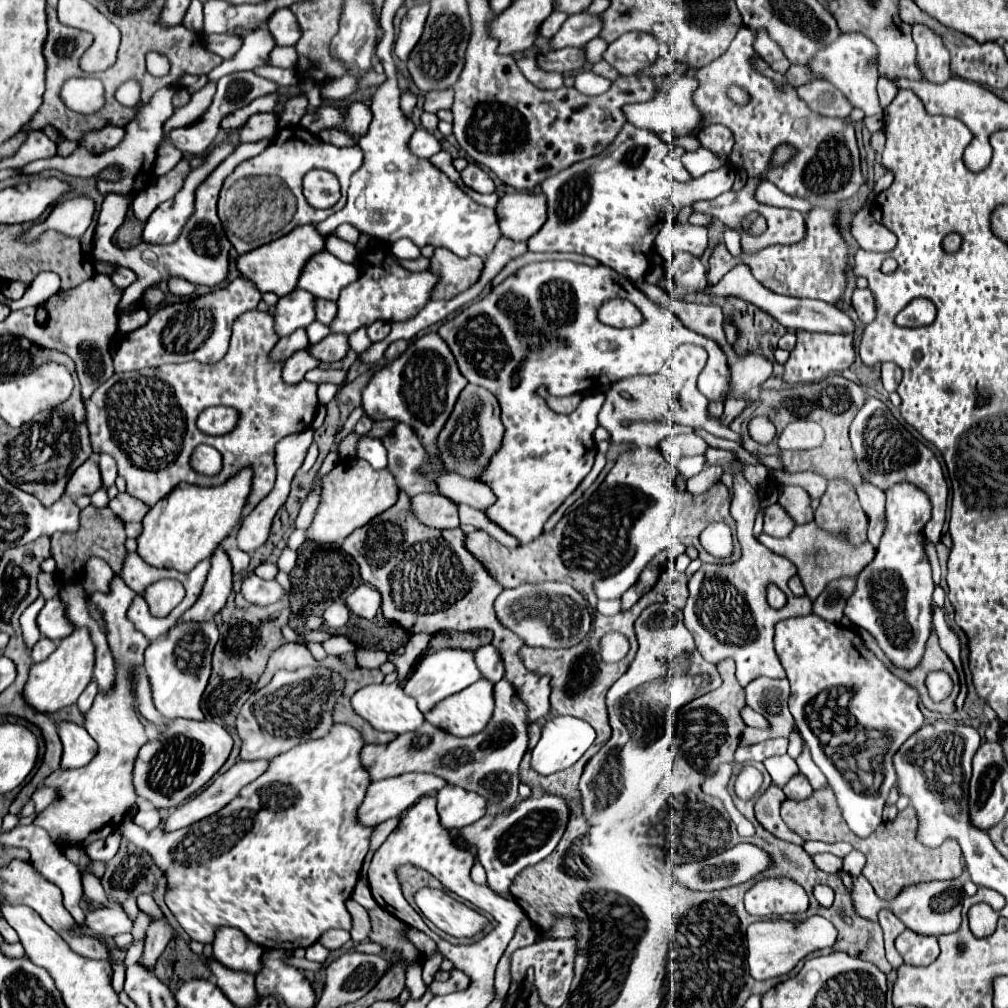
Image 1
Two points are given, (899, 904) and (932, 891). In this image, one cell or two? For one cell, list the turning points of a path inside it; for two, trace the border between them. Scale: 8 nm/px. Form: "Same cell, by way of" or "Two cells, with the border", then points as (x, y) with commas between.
Same cell, by way of (915, 896)

